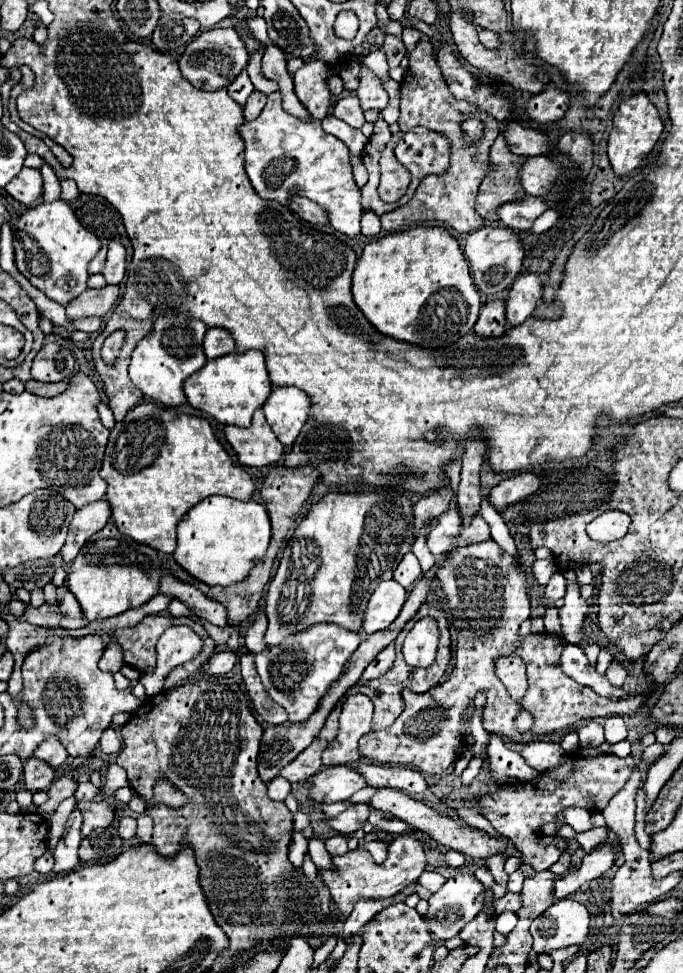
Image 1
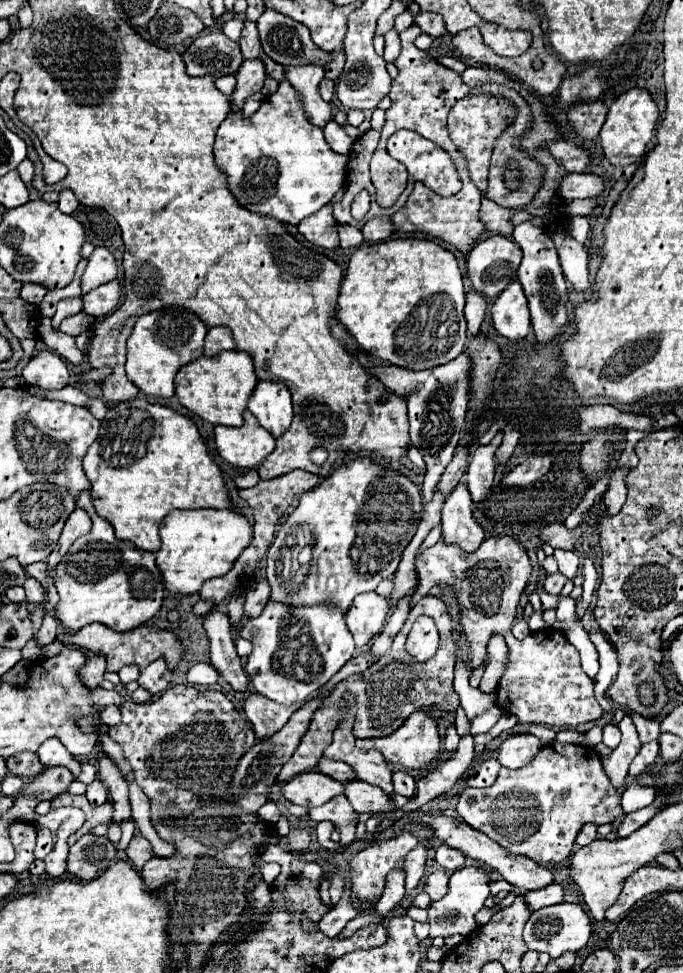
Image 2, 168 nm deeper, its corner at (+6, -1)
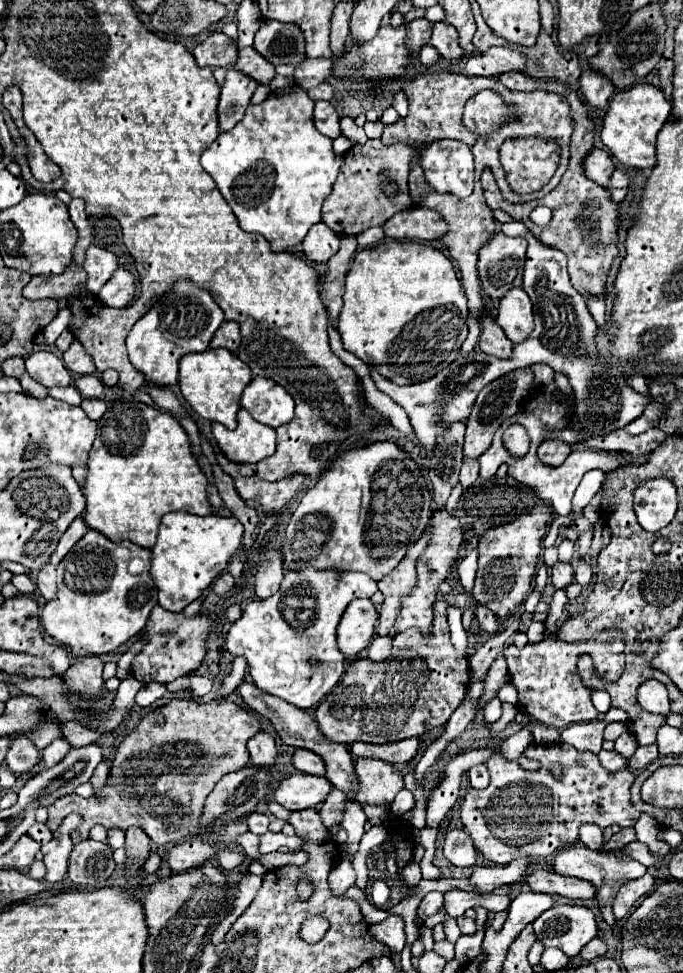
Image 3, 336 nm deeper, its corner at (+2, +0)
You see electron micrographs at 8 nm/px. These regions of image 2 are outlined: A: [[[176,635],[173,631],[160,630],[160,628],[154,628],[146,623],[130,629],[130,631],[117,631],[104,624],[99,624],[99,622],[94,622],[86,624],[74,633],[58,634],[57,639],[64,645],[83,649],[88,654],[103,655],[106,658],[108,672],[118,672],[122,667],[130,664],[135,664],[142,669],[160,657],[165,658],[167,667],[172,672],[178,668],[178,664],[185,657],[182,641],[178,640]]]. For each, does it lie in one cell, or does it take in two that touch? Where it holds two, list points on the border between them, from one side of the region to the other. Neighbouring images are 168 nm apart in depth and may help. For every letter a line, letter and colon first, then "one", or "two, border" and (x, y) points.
A: one

